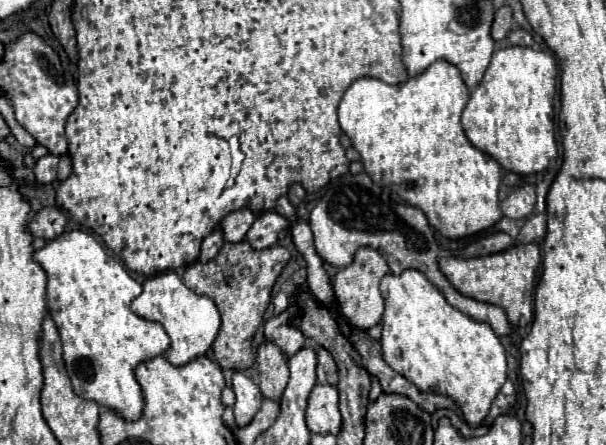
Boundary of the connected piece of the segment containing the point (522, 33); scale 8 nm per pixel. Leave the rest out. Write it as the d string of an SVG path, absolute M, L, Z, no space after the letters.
M512 30L510 36L508 36L508 40L510 40L512 44L518 44L518 46L532 46L532 44L534 44L532 34L528 34L526 30Z

